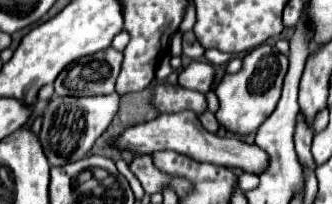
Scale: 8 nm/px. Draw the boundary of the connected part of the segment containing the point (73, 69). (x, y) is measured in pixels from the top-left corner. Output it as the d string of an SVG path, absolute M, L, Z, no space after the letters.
M101 50L69 64L55 80L57 96L107 96L115 92L115 80L123 62L123 52Z

